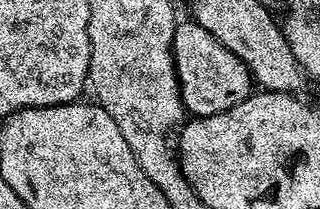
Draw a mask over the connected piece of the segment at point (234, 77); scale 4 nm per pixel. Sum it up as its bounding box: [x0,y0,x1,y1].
[173,20,255,118]

